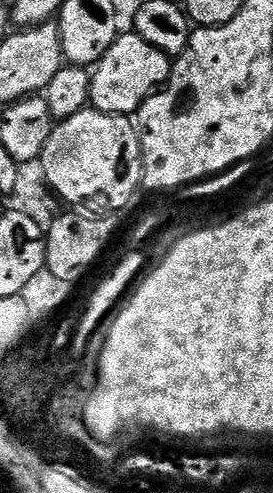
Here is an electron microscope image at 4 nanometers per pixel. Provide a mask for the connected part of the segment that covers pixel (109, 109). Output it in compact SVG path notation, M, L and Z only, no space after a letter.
M134 30L125 31L106 50L106 54L91 69L90 104L98 112L131 117L140 111L149 96L161 86L167 85L172 75L173 61L158 46L150 46Z

